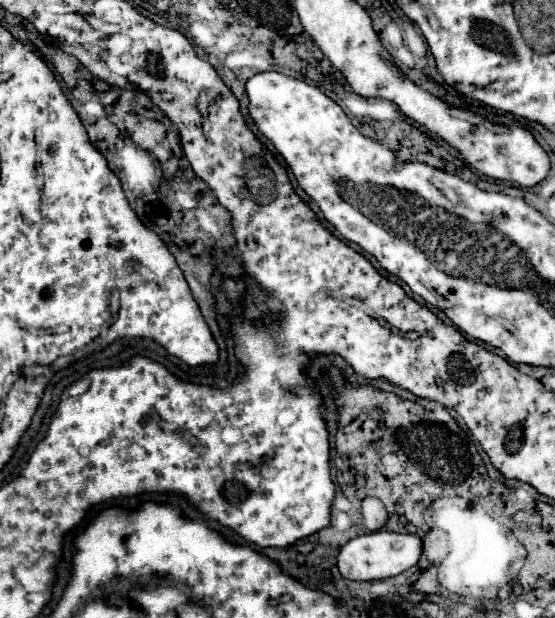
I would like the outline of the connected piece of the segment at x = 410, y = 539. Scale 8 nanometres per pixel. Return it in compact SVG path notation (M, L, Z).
M377 530L363 536L355 536L341 548L339 572L343 574L343 578L349 578L349 580L385 580L415 566L421 558L421 552L423 550L421 550L419 536Z

